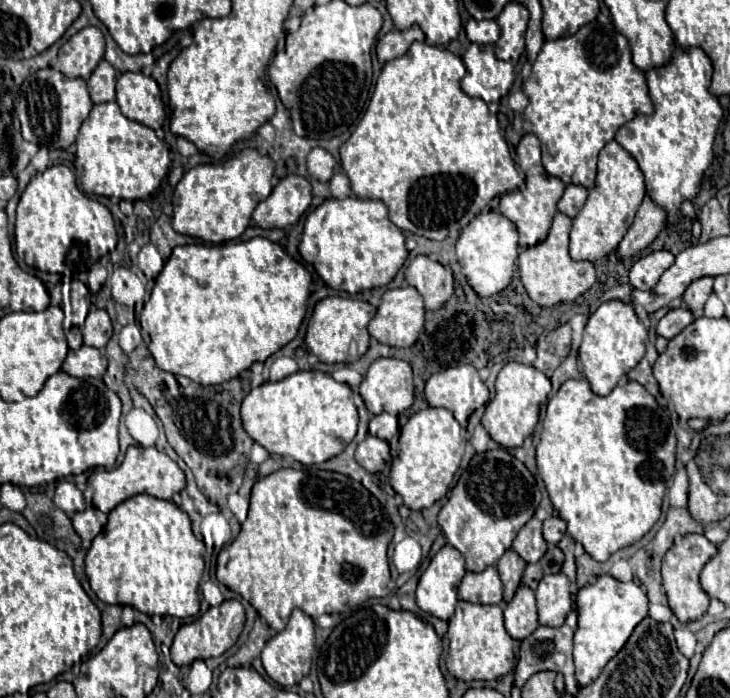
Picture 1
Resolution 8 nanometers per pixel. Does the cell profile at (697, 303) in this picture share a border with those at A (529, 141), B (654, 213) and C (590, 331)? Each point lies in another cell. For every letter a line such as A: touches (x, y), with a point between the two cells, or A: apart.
A: apart
B: apart
C: apart

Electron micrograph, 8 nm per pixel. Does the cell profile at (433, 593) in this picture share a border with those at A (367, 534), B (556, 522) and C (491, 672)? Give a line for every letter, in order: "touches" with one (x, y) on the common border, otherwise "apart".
A: apart
B: apart
C: touches (454, 611)

